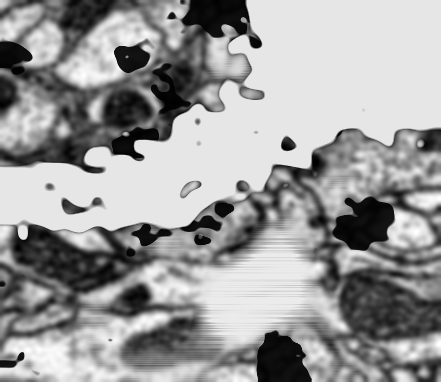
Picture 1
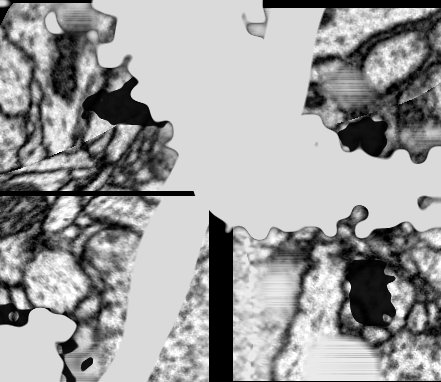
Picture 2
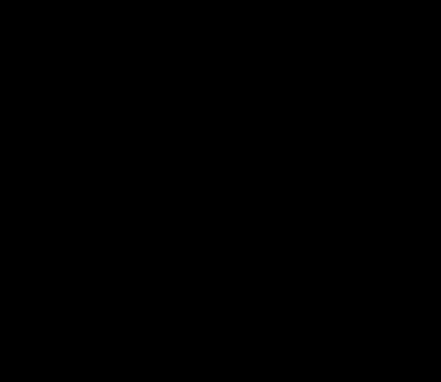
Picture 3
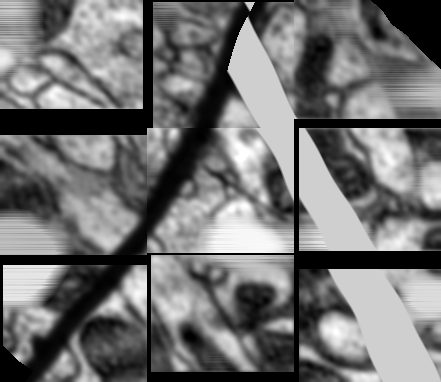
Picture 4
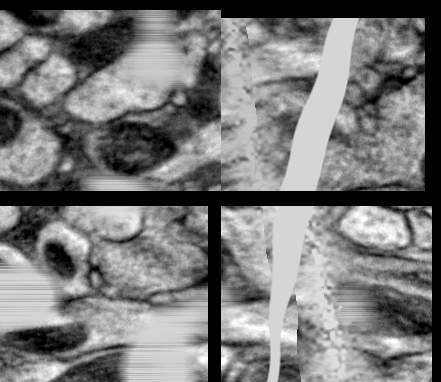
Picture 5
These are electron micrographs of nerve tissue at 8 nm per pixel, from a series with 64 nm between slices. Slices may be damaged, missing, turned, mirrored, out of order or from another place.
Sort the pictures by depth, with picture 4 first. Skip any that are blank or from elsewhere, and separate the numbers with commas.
4, 5, 1, 2

